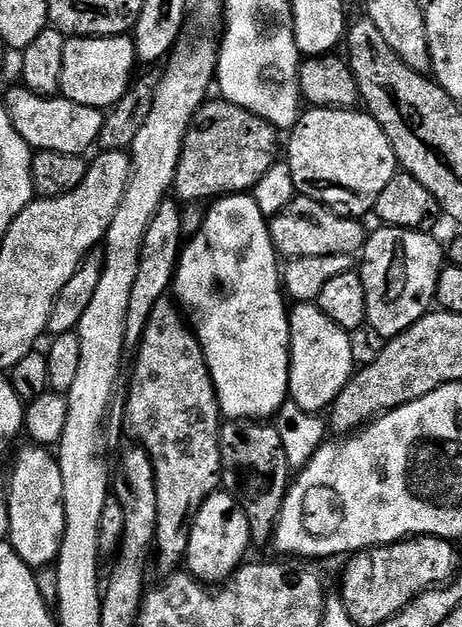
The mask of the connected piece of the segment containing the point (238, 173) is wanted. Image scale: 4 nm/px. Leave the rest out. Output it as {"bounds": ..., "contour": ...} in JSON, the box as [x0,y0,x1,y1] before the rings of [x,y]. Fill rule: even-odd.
{"bounds":[174,101,282,204],"contour":[[[205,101],[204,105],[198,108],[186,132],[186,140],[182,144],[182,156],[178,160],[174,194],[184,204],[204,204],[229,194],[255,191],[262,176],[266,176],[266,172],[270,172],[270,168],[277,165],[279,158],[276,157],[279,154],[281,157],[282,154],[282,134],[280,138],[279,132],[267,122],[267,117],[254,114],[251,110],[243,110],[232,102],[212,101]]]}

